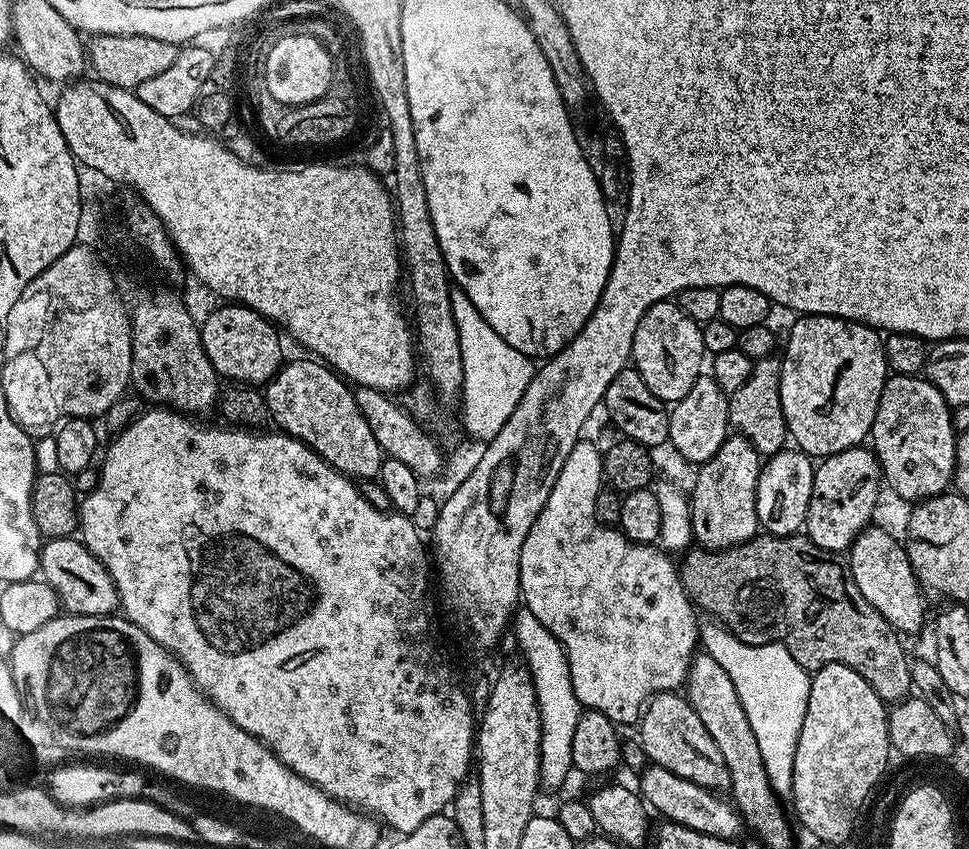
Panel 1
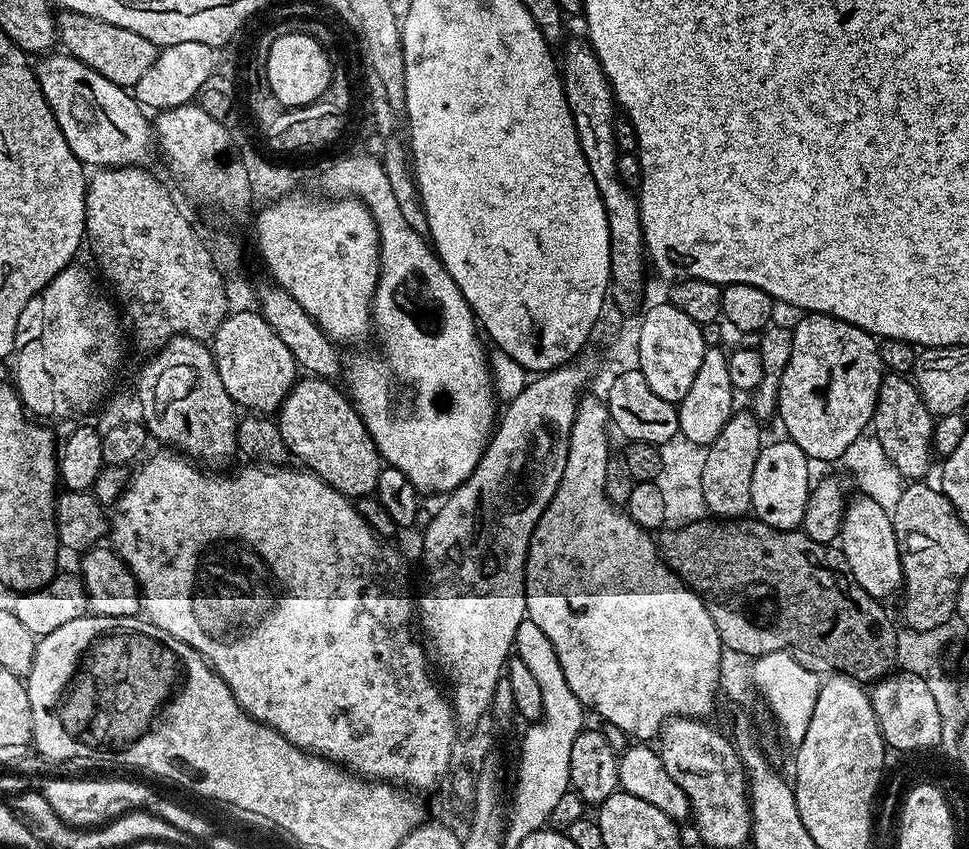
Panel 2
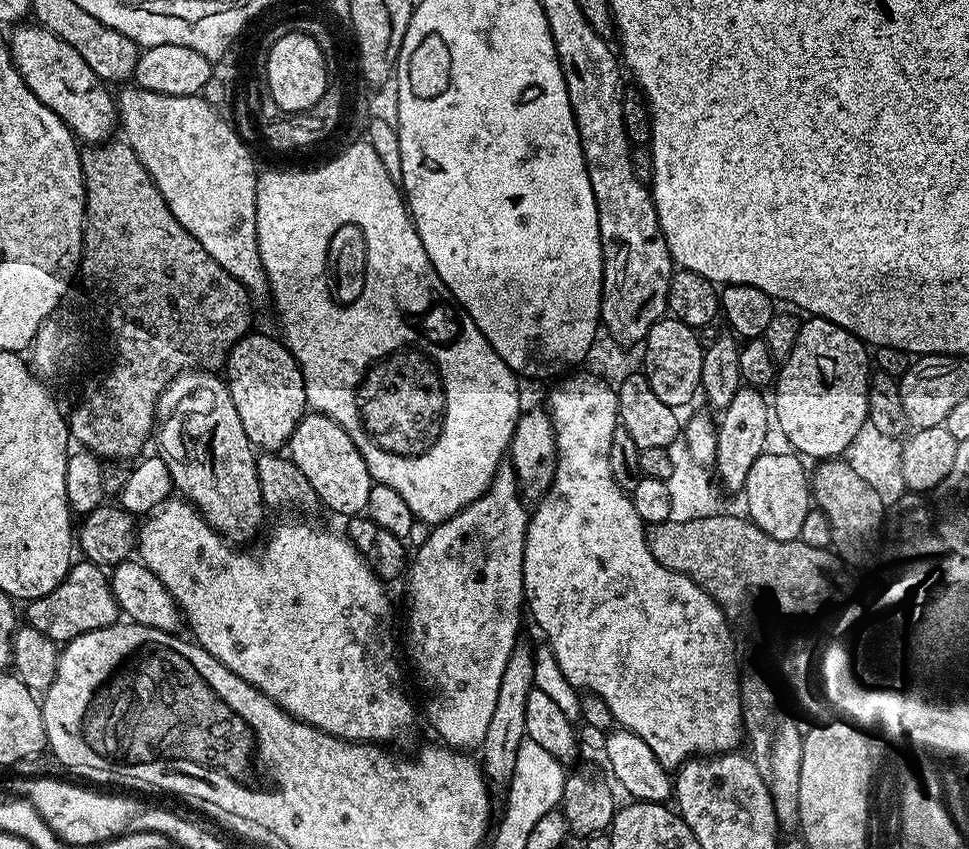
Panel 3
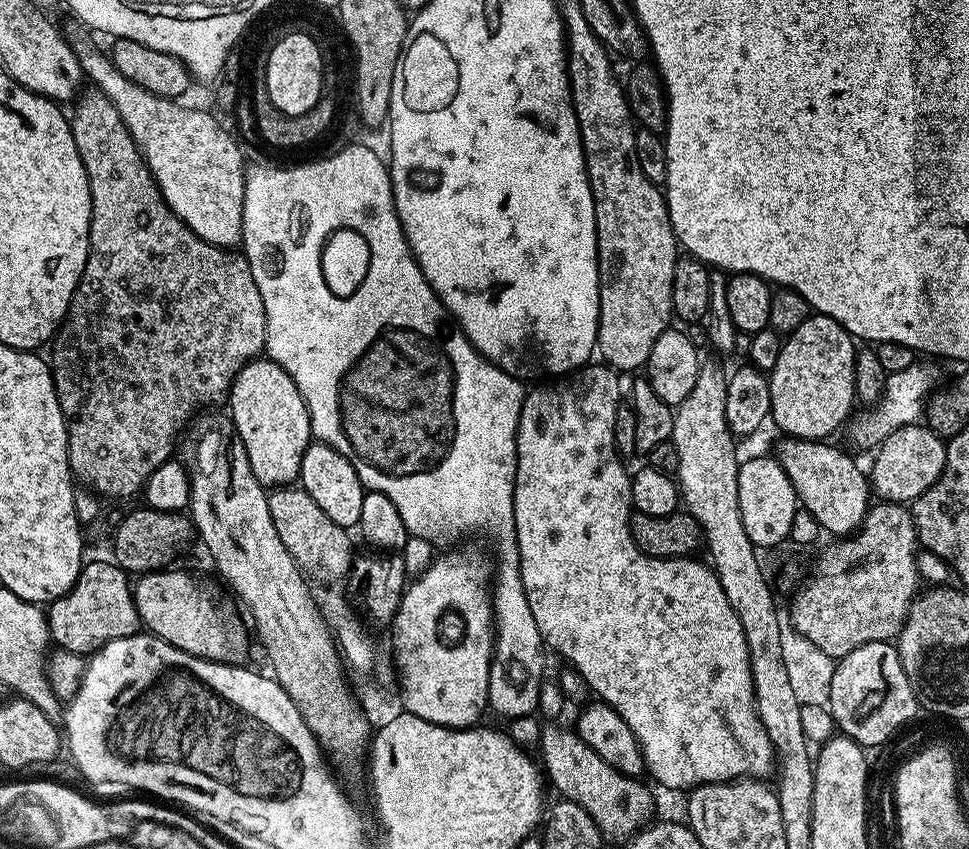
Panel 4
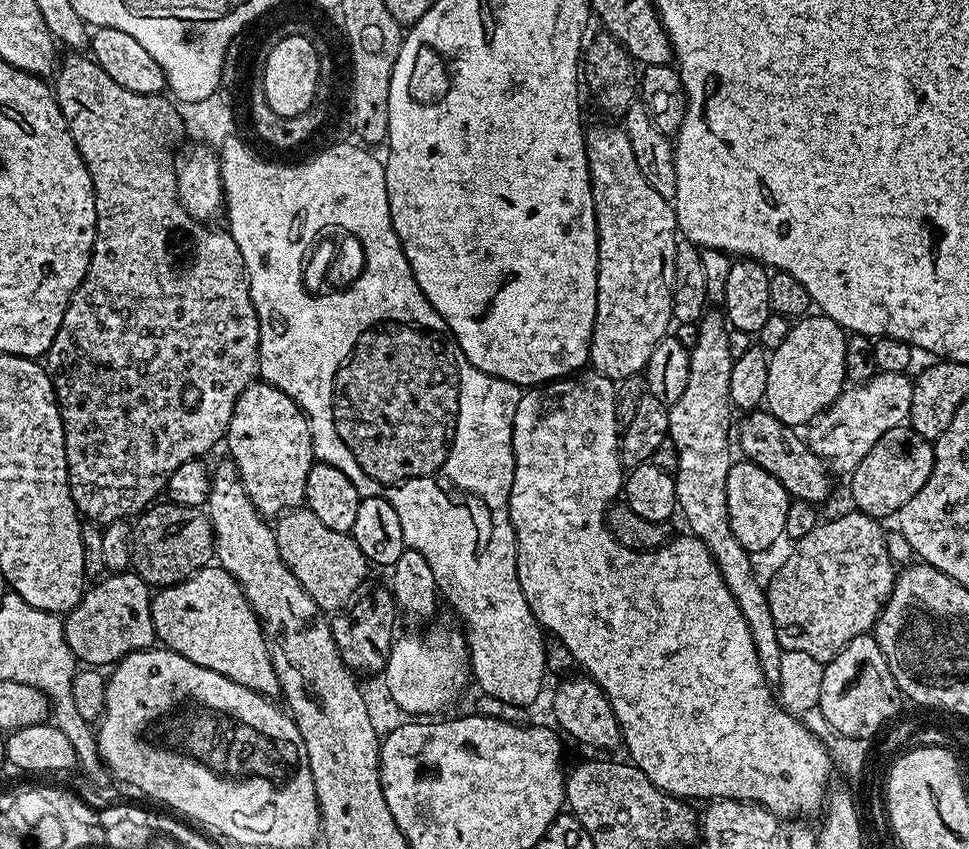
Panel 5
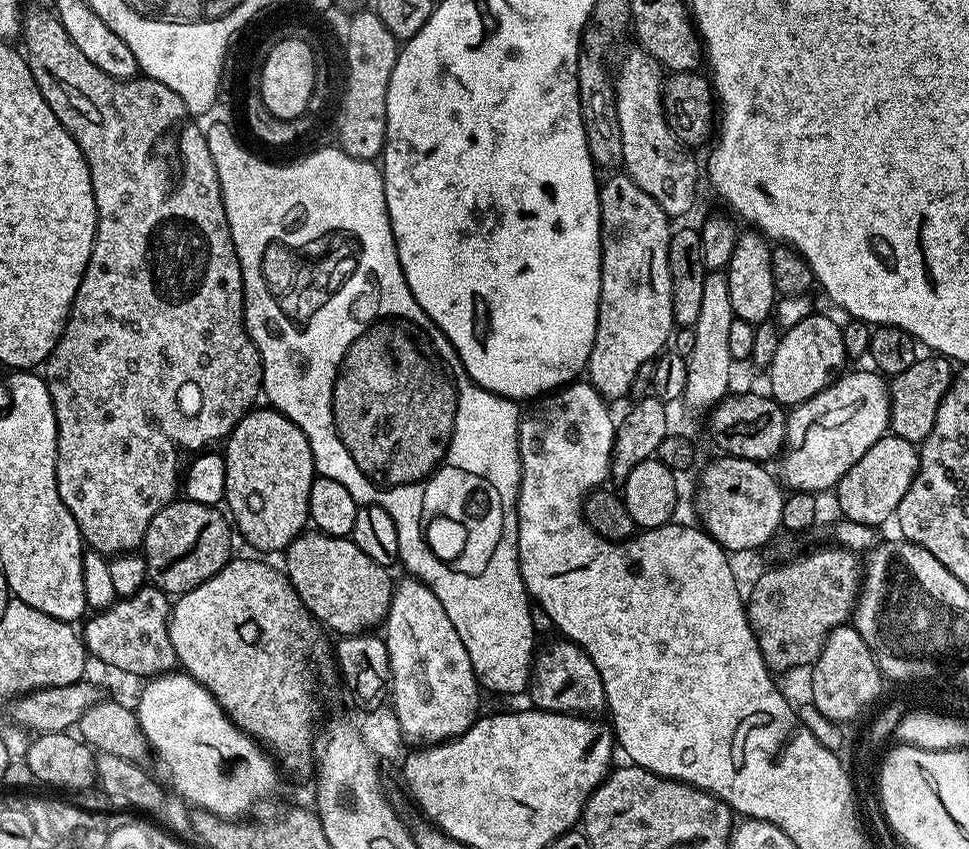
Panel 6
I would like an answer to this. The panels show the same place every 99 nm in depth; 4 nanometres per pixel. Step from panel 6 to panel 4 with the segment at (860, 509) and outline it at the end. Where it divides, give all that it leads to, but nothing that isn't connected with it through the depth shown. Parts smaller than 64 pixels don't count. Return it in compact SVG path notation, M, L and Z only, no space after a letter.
M917 422L910 426L902 426L894 430L875 449L876 457L872 460L872 472L870 468L870 488L873 493L876 492L881 501L894 504L907 505L909 502L917 500L921 494L927 490L933 482L942 474L946 462L947 443L940 439L936 433L931 432L923 423Z

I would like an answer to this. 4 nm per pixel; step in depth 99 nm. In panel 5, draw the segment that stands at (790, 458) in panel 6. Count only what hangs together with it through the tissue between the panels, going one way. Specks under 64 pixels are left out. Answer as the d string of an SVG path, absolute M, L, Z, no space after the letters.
M877 371L876 376L867 380L865 384L852 386L841 392L840 397L822 415L812 421L806 432L806 443L833 473L851 474L858 466L858 462L862 462L862 458L866 458L866 454L870 454L870 446L874 446L874 442L878 442L878 438L882 438L882 434L886 434L886 430L899 428L907 421L910 414L911 397L912 380L905 373Z

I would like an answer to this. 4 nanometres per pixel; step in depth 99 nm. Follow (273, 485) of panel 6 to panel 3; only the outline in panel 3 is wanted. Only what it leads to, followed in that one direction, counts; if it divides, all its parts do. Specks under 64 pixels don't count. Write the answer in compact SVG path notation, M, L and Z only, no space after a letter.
M249 331L229 352L226 383L234 410L238 410L238 418L242 418L242 430L246 430L248 441L257 449L276 452L292 439L298 422L306 415L306 386L300 364L284 345L283 339L275 335L263 336L256 331Z

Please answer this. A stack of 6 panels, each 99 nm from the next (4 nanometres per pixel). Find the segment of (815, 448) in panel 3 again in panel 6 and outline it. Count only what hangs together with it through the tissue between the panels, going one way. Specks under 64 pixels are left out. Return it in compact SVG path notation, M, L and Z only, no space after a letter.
M819 314L802 318L798 326L783 329L778 350L774 350L774 358L766 369L773 390L772 399L781 406L804 404L823 388L836 383L846 368L840 330L839 323L835 324L830 317Z

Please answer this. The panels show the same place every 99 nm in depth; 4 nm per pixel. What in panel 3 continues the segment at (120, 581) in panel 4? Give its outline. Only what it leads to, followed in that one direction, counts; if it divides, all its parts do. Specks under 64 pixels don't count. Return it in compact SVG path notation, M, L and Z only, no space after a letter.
M85 559L73 563L66 578L54 590L50 590L50 594L27 601L26 608L27 623L55 642L67 642L84 632L105 628L117 623L122 616L112 593L109 573L101 565Z

